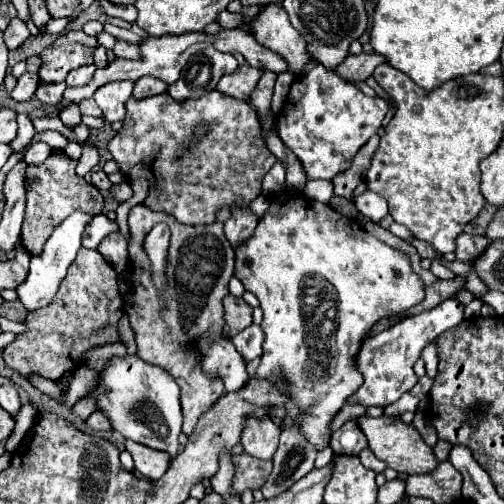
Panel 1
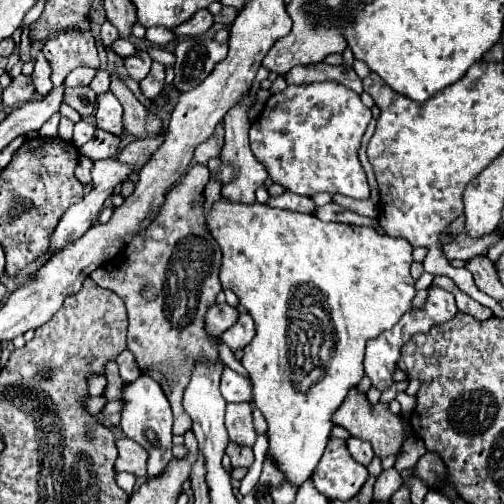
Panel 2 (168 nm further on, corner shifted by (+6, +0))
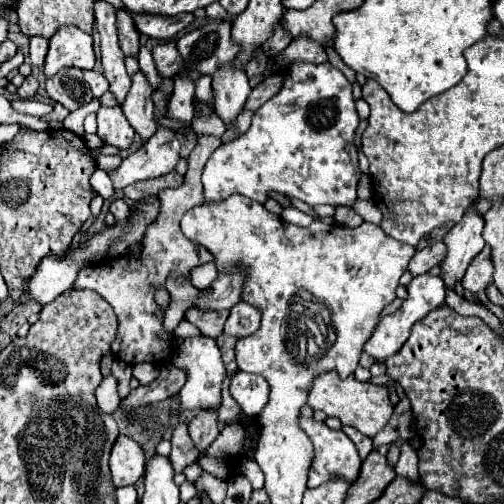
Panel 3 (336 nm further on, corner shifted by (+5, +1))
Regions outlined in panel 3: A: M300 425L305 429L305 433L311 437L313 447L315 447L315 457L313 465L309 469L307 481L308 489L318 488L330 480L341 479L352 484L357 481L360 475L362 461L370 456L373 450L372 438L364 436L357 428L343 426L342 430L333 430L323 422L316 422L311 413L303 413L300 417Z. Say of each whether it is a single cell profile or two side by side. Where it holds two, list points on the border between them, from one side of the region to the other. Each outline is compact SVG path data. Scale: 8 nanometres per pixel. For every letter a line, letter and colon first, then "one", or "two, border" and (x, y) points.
A: two, border (342, 430), (356, 448), (361, 461)

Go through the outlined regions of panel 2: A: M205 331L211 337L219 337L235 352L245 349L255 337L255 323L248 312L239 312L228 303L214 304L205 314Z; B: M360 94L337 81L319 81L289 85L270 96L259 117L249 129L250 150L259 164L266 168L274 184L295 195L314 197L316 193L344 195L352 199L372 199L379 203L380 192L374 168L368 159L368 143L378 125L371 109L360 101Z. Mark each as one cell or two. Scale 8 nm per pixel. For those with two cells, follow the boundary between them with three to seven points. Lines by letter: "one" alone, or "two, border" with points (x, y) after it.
A: two, border (239, 312), (235, 323), (221, 337)
B: two, border (372, 117), (365, 127), (357, 150), (357, 158), (370, 188), (370, 197)

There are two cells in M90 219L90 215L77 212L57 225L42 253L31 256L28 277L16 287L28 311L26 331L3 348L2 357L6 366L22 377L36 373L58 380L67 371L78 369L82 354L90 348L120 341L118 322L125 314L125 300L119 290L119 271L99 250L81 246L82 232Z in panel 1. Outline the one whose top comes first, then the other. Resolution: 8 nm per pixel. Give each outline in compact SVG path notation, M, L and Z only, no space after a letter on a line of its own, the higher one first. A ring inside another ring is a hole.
M82 212L69 215L60 225L57 225L56 229L53 229L53 233L46 241L42 253L31 256L28 277L15 290L26 311L31 312L47 306L56 296L60 282L63 281L70 265L76 259L78 250L81 249L82 232L84 232L90 219L90 215Z
M81 246L51 303L28 312L24 321L26 331L3 348L6 366L25 378L36 373L45 379L58 380L67 371L78 369L82 354L90 348L120 341L118 322L125 314L125 300L121 297L118 276L119 271L99 250Z

